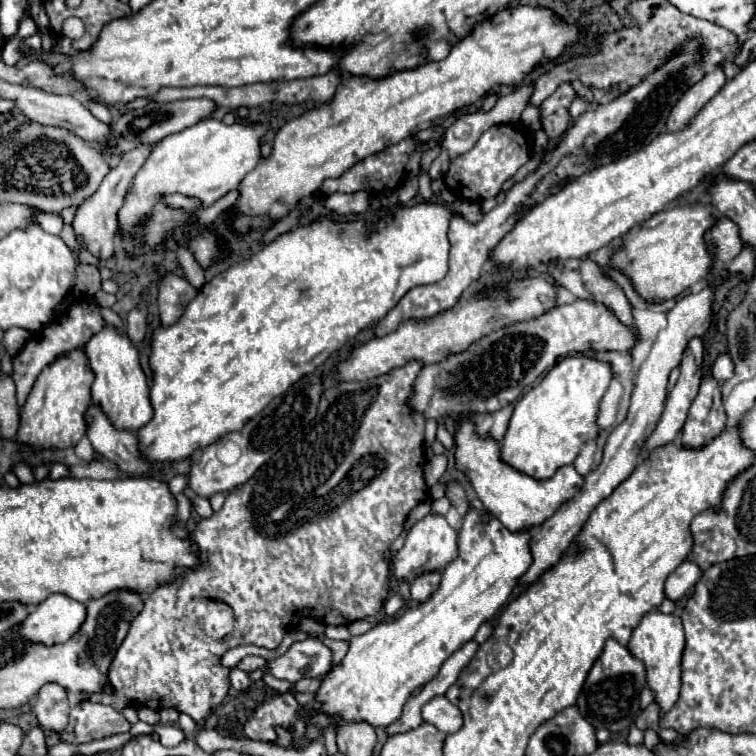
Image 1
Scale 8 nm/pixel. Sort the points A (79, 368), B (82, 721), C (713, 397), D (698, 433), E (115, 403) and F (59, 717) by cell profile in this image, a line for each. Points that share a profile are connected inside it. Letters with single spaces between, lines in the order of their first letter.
A
B
C D
E
F

